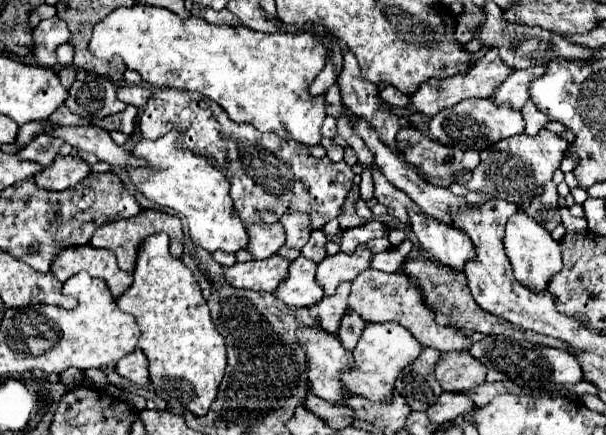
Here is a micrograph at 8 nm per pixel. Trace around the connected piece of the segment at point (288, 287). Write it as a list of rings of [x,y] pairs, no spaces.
[[[304,256],[296,258],[292,262],[288,278],[276,290],[276,298],[296,308],[308,308],[318,304],[324,298],[324,290],[316,284],[316,262]]]

